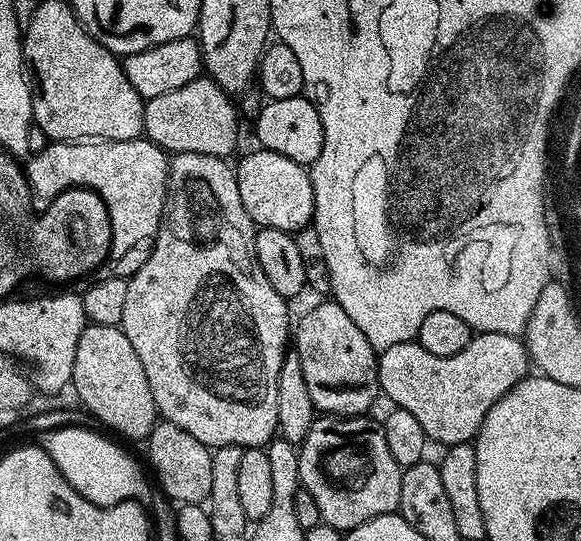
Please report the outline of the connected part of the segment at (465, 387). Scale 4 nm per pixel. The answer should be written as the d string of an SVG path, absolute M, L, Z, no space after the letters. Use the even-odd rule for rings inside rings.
M478 332L471 337L468 348L464 348L464 352L456 352L456 356L432 356L432 352L424 352L424 348L416 340L392 344L392 348L378 354L378 384L381 393L385 397L387 394L397 409L407 410L412 412L412 416L416 416L416 421L420 428L424 428L431 443L442 442L441 445L447 447L461 442L473 443L483 420L517 382L527 377L531 366L530 355L527 354L521 337L500 332Z

